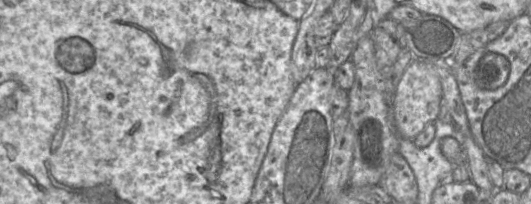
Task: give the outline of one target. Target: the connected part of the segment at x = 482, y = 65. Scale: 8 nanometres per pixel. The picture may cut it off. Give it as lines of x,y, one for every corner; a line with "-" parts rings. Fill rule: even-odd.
486,53
473,71
476,85
485,90
495,90
508,78
510,65
508,60
497,53

